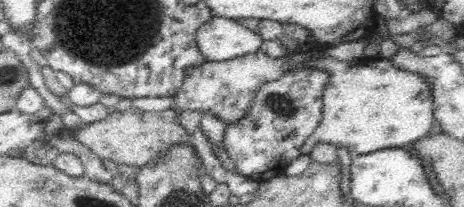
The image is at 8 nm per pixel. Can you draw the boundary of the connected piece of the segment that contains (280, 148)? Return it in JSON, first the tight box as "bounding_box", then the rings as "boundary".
{"bounding_box":[224,68,331,182],"boundary":[[[291,68],[279,79],[262,83],[254,91],[254,98],[246,109],[246,114],[236,122],[227,124],[224,131],[225,149],[235,163],[236,172],[258,182],[285,173],[289,163],[302,155],[303,143],[315,131],[323,117],[321,97],[329,81],[331,74],[321,68]]]}

